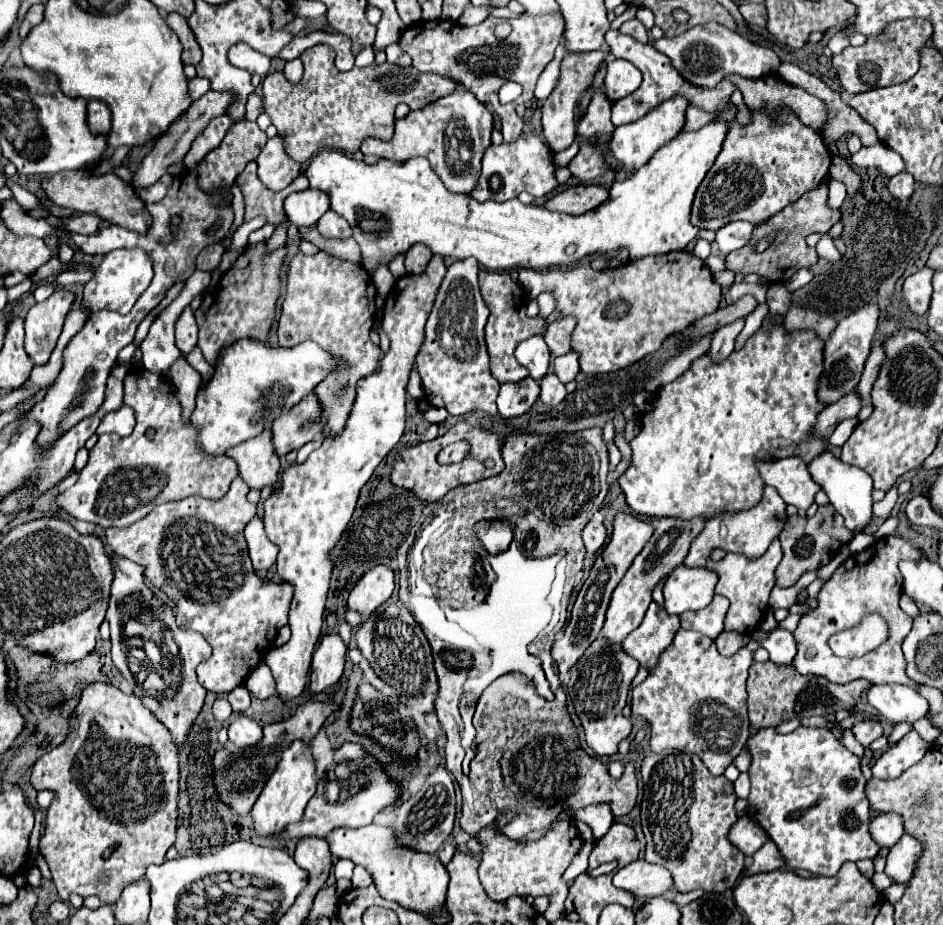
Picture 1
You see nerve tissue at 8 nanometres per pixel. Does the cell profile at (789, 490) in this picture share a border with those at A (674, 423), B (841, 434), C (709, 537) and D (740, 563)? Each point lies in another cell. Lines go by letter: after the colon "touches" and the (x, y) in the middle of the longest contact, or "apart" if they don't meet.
A: touches (775, 460)
B: apart
C: touches (779, 495)
D: apart

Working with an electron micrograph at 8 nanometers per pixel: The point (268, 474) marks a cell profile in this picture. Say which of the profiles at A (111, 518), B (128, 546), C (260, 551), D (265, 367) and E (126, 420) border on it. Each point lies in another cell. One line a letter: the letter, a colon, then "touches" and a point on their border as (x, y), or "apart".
A: touches (234, 462)
B: touches (244, 481)
C: apart
D: touches (248, 438)
E: apart

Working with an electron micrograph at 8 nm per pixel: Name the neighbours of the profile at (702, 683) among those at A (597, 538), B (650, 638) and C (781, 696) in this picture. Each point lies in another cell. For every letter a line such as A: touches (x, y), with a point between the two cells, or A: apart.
A: apart
B: touches (664, 650)
C: touches (747, 694)

